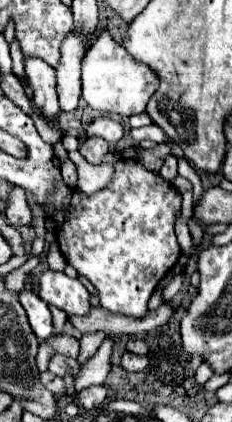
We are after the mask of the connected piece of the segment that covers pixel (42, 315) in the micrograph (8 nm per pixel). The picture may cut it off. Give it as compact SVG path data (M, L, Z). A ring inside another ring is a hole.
M31 277L25 279L25 287L23 287L23 291L19 293L19 301L21 301L23 309L27 311L31 329L35 331L37 339L43 341L43 339L51 337L51 333L53 333L51 311L49 311L47 303L41 301L41 299L37 297L37 293L33 291L33 279L31 279Z

